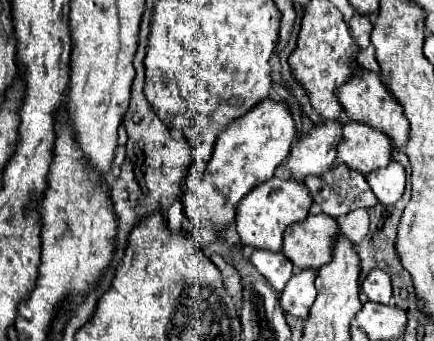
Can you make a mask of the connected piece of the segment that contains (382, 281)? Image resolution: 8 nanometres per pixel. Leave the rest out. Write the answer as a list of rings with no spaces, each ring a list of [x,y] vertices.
[[[372,269],[368,273],[368,277],[362,283],[362,291],[368,295],[370,301],[376,303],[390,303],[392,299],[392,283],[390,283],[390,275],[386,271],[380,269]]]

